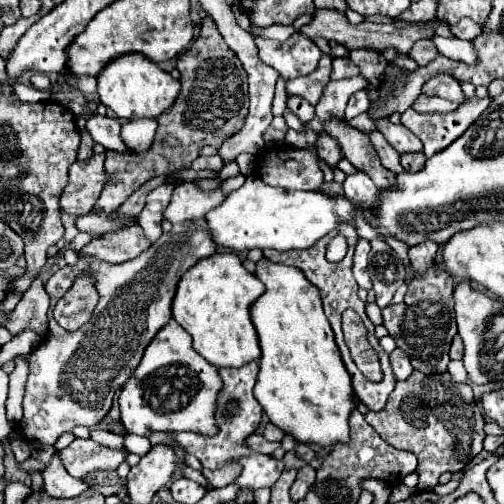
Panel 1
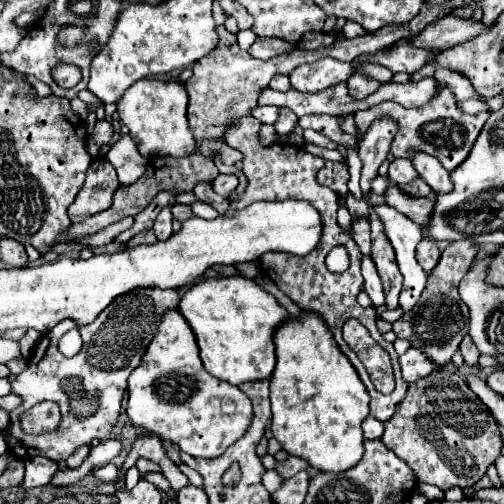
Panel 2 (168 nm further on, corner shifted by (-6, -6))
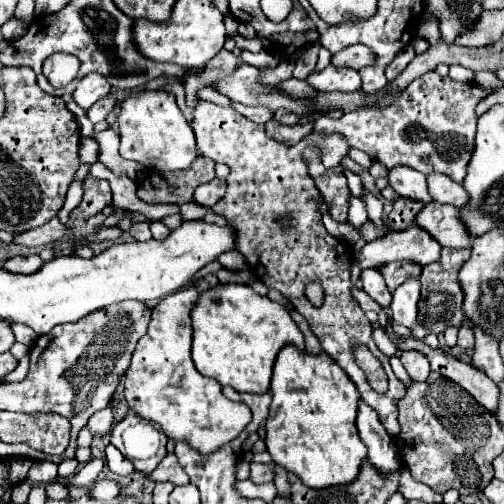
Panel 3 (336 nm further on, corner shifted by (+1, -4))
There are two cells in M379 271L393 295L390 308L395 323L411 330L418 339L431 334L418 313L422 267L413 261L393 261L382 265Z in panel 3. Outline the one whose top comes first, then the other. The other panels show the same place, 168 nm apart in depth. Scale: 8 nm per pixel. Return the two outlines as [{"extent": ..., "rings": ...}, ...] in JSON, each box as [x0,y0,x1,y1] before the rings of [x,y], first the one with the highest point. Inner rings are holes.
[{"extent":[379,261,422,292],"rings":[[[393,261],[382,265],[379,271],[387,287],[393,292],[408,278],[420,279],[422,267],[413,261]]]},{"extent":[390,278,432,339],"rings":[[[408,278],[392,292],[393,298],[390,305],[395,323],[411,330],[412,336],[418,339],[424,339],[432,333],[431,330],[426,329],[424,322],[419,318],[418,302],[421,287],[420,279]]]}]

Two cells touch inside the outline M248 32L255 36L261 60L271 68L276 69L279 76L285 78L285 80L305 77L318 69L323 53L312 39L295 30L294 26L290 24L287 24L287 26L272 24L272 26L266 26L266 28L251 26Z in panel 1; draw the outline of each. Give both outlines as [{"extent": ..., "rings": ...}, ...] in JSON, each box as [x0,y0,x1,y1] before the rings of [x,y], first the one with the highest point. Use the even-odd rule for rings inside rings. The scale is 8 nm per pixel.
[{"extent":[249,24,297,42],"rings":[[[272,24],[272,26],[266,26],[266,28],[258,28],[258,26],[251,26],[249,28],[250,34],[255,37],[262,37],[264,39],[272,39],[277,42],[285,42],[293,35],[297,30],[294,26],[288,25],[284,26],[281,24]]]},{"extent":[255,31,323,80],"rings":[[[296,31],[285,42],[255,37],[259,56],[277,70],[280,77],[290,80],[305,77],[318,69],[323,53],[312,41]]]}]

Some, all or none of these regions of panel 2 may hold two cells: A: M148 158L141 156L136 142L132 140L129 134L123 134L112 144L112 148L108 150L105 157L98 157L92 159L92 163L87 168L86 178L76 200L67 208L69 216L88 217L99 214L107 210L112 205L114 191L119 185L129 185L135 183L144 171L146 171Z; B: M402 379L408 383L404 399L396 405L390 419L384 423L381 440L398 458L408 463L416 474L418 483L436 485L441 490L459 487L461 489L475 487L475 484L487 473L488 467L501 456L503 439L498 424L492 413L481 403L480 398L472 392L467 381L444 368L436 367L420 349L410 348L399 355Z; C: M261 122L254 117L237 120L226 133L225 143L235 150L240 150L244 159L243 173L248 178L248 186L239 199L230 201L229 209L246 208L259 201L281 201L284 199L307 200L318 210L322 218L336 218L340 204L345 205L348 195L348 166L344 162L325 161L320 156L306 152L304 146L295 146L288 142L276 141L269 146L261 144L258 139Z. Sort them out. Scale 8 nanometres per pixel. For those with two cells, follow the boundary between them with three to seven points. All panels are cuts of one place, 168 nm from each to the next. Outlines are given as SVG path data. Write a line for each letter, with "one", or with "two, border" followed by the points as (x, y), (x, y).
A: two, border (104, 158), (115, 170), (116, 179), (120, 184)
B: two, border (437, 368), (422, 377), (408, 384)
C: two, border (325, 161), (317, 171), (316, 178), (320, 183), (329, 187), (338, 195), (340, 203)

